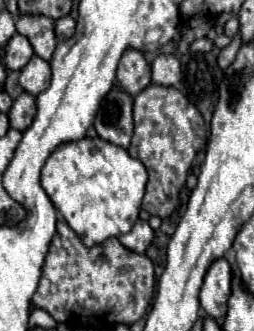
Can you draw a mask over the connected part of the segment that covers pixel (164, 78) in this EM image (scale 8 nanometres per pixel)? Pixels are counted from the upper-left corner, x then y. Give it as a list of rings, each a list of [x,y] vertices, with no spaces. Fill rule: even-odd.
[[[158,54],[152,62],[152,82],[160,86],[174,86],[182,76],[180,60],[174,54]]]

